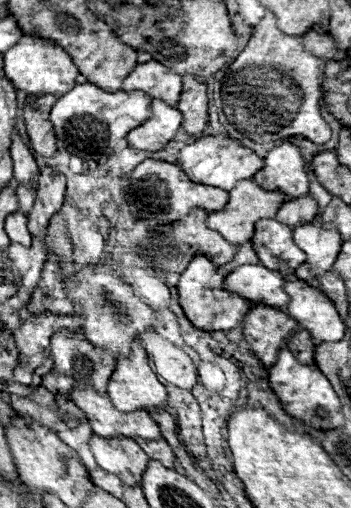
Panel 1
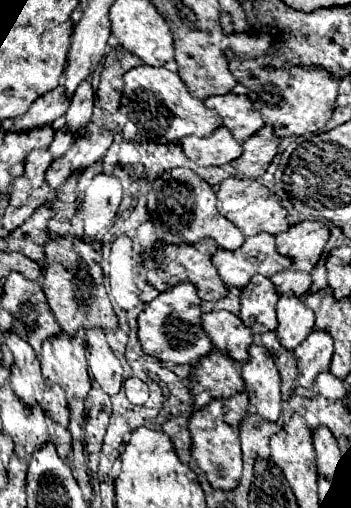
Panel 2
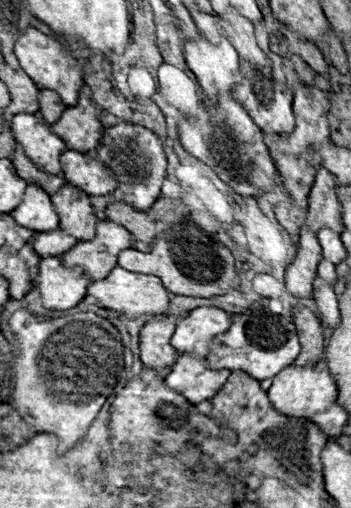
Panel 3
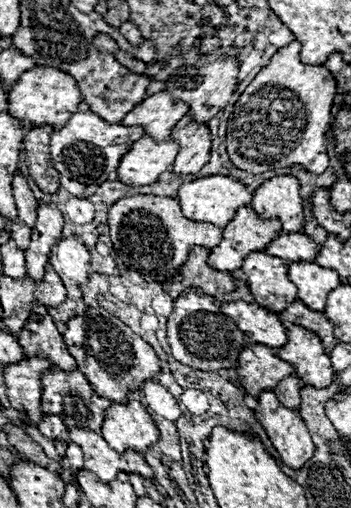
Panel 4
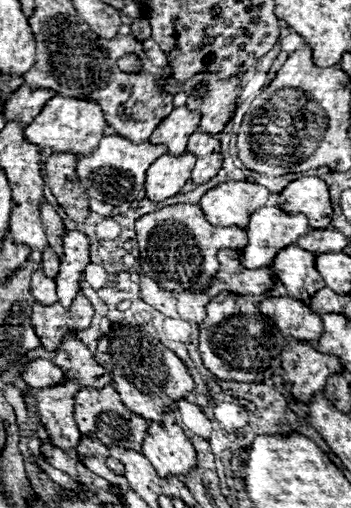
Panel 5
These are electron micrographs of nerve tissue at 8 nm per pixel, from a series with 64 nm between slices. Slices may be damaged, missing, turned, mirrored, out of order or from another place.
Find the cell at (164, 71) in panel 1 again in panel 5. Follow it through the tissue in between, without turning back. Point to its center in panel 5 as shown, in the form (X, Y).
(177, 130)

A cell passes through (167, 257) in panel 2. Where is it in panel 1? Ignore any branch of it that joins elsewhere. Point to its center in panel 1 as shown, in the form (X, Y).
(170, 249)

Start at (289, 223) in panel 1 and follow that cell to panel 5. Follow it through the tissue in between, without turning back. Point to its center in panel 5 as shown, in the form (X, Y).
(319, 242)

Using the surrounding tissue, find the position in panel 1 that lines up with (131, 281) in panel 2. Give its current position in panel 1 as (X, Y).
(152, 276)

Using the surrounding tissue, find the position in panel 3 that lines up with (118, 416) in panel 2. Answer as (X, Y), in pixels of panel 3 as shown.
(147, 43)

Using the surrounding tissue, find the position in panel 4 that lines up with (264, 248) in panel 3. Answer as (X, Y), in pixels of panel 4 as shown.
(80, 251)

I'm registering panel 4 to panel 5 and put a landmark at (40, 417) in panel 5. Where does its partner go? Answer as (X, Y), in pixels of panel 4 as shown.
(6, 400)

